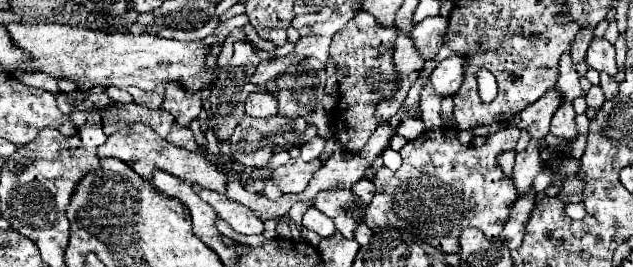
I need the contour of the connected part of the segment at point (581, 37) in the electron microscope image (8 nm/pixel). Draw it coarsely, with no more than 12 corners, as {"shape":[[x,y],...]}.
{"shape":[[591,29],[577,33],[571,47],[573,65],[585,61]]}

